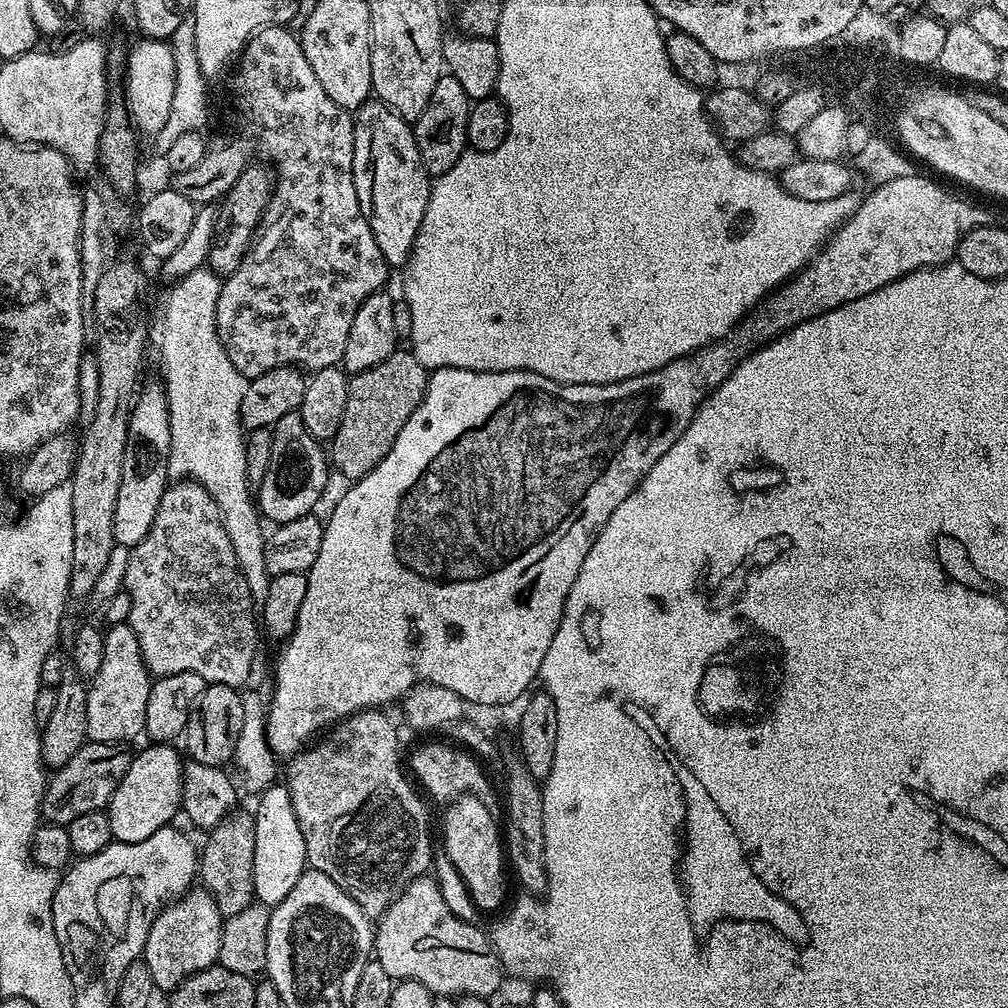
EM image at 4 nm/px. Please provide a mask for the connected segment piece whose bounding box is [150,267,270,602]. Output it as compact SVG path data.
M207 267L195 268L190 274L179 277L173 283L176 285L165 294L160 313L151 317L150 344L151 347L152 344L156 347L156 352L160 355L160 372L164 375L162 384L168 395L168 417L172 431L172 447L166 453L169 477L173 481L196 480L208 491L210 498L214 498L224 520L226 534L230 534L230 542L240 564L240 573L246 578L248 588L252 591L252 599L263 602L268 593L270 579L264 553L266 528L264 532L265 525L248 482L244 445L246 432L240 422L242 394L246 394L249 377L243 376L234 366L234 362L230 362L230 354L226 354L216 333L216 307L221 283L221 277Z

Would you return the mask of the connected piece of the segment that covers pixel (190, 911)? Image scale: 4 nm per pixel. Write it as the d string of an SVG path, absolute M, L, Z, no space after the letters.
M193 886L179 897L175 902L169 903L156 915L150 926L150 934L146 938L146 946L142 959L150 968L153 986L164 994L171 993L184 980L190 979L194 974L205 972L213 967L220 959L220 947L222 946L222 930L225 917L220 915L214 898L202 886Z

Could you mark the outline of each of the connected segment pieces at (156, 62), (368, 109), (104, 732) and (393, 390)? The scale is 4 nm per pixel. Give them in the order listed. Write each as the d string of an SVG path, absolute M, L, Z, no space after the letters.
M147 38L137 39L137 44L133 46L132 52L126 56L126 75L123 77L124 88L128 91L126 103L128 115L132 117L133 125L141 133L155 137L166 126L166 118L170 118L170 106L174 102L174 82L176 81L176 63L172 57L171 43L162 40L150 40Z
M379 102L363 105L354 116L352 177L354 190L358 194L358 206L362 206L362 214L370 226L370 234L374 234L374 242L378 242L378 250L382 250L382 258L386 258L389 269L403 269L408 259L412 257L414 238L418 238L422 218L428 209L430 191L430 177L418 154L418 142L413 125L403 120L395 110Z
M126 622L111 625L104 632L104 649L102 650L102 666L98 674L91 677L92 684L86 689L86 726L88 740L98 743L123 745L137 735L143 733L146 722L146 698L150 698L150 686L153 677L148 671L146 662L142 658L142 646L138 646L138 638L134 638L134 630Z
M397 350L378 366L365 372L355 373L348 381L346 394L346 414L342 414L342 426L330 442L330 460L345 476L345 481L361 480L368 471L394 446L394 438L406 426L410 414L424 401L424 391L428 389L429 369L414 358L411 350Z

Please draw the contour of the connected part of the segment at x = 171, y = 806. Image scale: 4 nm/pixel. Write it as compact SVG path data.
M155 742L147 745L140 753L133 755L129 762L129 769L121 784L110 798L106 811L113 841L121 844L133 844L142 842L154 834L154 830L162 830L173 823L172 820L181 811L180 799L182 798L182 782L184 781L184 760L175 752L172 744L157 744Z

